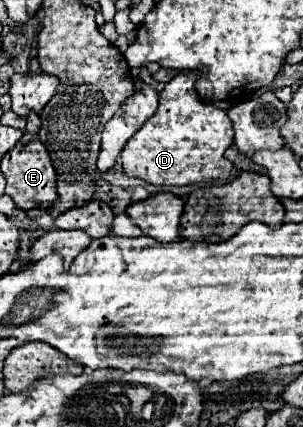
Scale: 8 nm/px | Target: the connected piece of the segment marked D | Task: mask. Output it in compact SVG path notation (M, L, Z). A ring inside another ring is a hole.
M180 72L174 76L164 90L160 92L160 104L156 114L146 120L146 124L126 142L122 148L122 168L128 176L142 178L148 184L156 186L186 186L186 184L196 184L196 182L206 182L206 180L226 180L230 178L232 172L232 162L224 158L224 150L232 146L232 122L228 120L224 110L214 108L212 104L204 104L198 100L194 84L198 80L198 72Z

